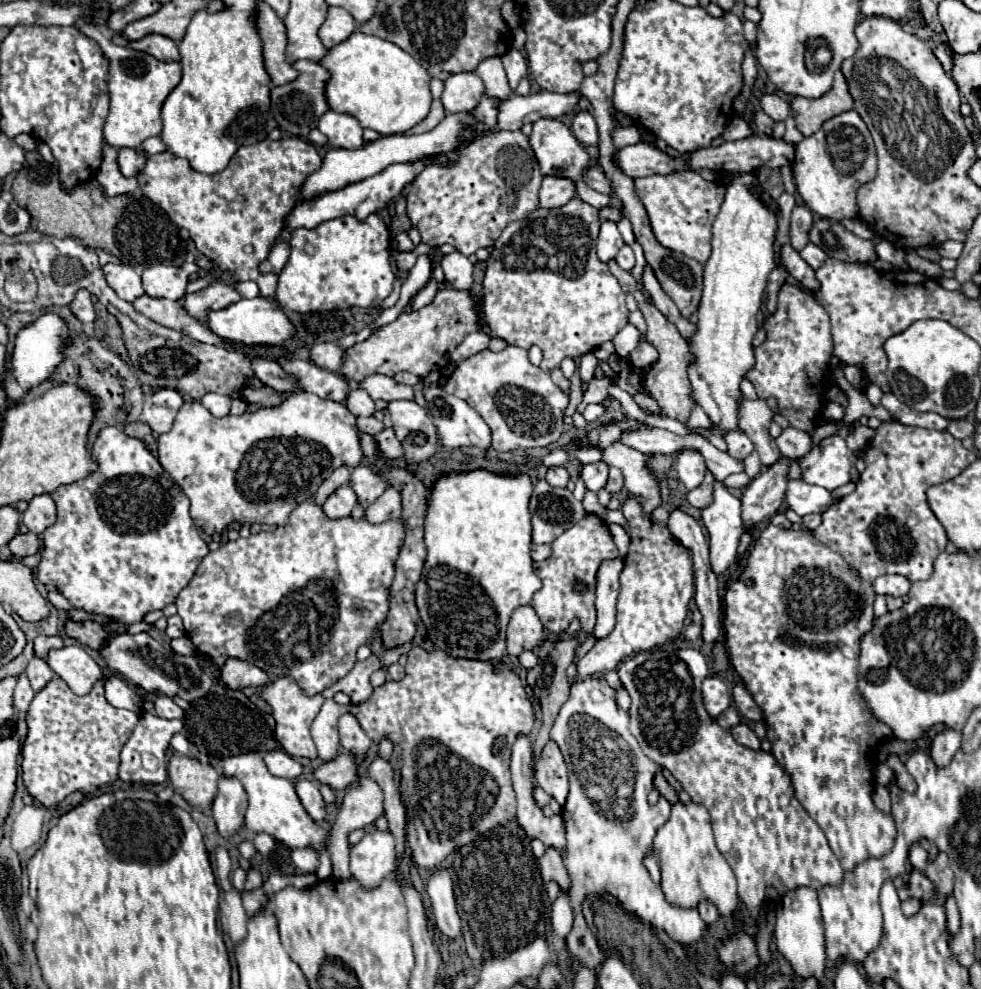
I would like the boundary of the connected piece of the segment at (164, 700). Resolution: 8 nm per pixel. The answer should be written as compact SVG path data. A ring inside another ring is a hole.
M160 696L154 702L154 712L156 712L156 716L168 718L168 720L172 720L172 718L184 718L184 710L180 706L176 706L172 702L172 698L168 698L168 696Z

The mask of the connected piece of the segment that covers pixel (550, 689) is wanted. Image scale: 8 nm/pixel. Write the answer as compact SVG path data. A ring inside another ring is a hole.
M570 638L570 640L560 640L560 642L544 642L540 646L540 652L538 652L538 664L528 670L528 676L526 676L526 682L528 686L532 688L534 692L534 698L540 702L540 720L542 720L542 726L536 734L536 744L534 744L534 758L540 756L542 748L546 746L546 742L550 740L550 728L560 712L560 706L568 700L568 692L570 692L570 682L566 678L566 668L574 662L576 658L576 646L578 646L578 638Z

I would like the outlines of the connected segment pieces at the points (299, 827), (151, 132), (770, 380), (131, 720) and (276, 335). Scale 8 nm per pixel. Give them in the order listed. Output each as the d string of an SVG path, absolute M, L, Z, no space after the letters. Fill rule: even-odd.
M250 752L250 754L242 754L242 756L232 756L232 758L224 758L222 760L222 770L228 776L236 776L246 794L248 794L248 816L246 816L246 826L252 832L266 832L272 838L280 840L282 844L286 844L290 850L294 848L312 848L320 854L320 870L316 872L316 876L320 880L326 880L332 876L332 858L328 852L328 830L318 826L308 812L304 810L294 784L290 780L284 778L276 778L268 772L262 756L258 752Z
M104 34L92 36L102 46L102 52L110 60L108 90L110 90L110 114L104 124L104 138L114 148L138 148L146 138L160 136L162 118L160 110L168 94L178 86L182 70L178 62L160 62L144 52L122 48L110 42Z
M784 284L778 294L776 314L766 320L764 328L768 336L754 348L756 364L746 376L754 384L758 398L766 400L774 414L784 416L798 430L812 432L820 410L822 376L832 356L828 314L812 300L810 292L800 286Z
M52 678L32 700L26 724L28 724L28 736L22 746L22 780L26 792L38 800L44 808L56 806L62 802L70 792L80 790L82 794L94 794L100 786L114 782L118 778L118 766L120 766L120 750L132 736L138 714L130 710L120 710L108 704L104 696L104 684L106 678L100 678L94 688L86 696L76 696L68 684L62 678Z
M264 296L256 298L240 298L238 302L222 308L222 310L208 310L208 328L230 342L242 342L242 344L268 344L268 346L280 346L284 344L292 334L294 326L284 316L282 308Z

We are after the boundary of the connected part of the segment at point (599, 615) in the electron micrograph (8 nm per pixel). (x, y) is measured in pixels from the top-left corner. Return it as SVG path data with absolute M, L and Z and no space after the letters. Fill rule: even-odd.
M622 558L608 560L608 564L600 566L598 588L596 588L596 628L594 636L598 640L606 638L616 622L616 598L618 598L618 576L622 572Z

